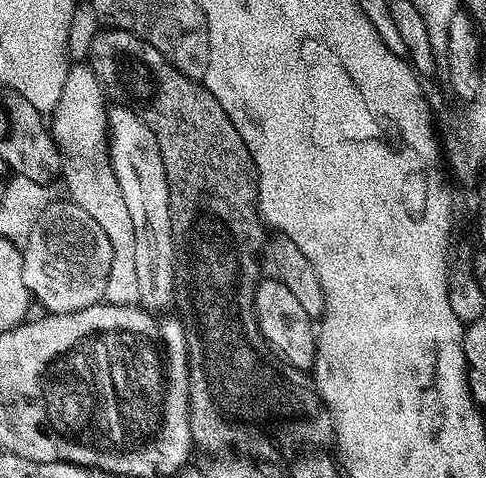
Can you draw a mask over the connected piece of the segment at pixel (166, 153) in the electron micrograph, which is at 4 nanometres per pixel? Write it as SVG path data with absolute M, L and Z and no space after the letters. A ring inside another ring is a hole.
M108 26L107 31L99 31L91 39L91 49L89 48L89 66L103 84L104 92L108 96L116 95L120 104L132 107L137 114L153 129L153 137L157 137L157 145L161 149L161 161L165 161L165 177L169 181L169 205L171 206L171 228L175 234L175 261L178 267L178 278L175 280L174 302L179 303L178 314L181 322L187 328L187 364L189 365L189 421L191 422L191 441L196 448L203 451L215 451L211 453L227 453L230 447L236 447L236 452L242 453L247 457L255 455L287 455L290 451L295 451L298 447L307 447L312 443L312 448L319 449L322 443L332 442L333 439L333 420L331 412L327 410L323 399L316 390L314 380L308 372L298 371L289 362L284 362L282 358L273 350L272 344L264 339L259 332L259 321L253 310L255 305L255 293L257 284L261 278L259 272L259 250L263 247L263 231L265 224L259 218L259 178L255 176L255 162L245 145L245 141L237 133L237 129L229 121L225 109L209 93L209 89L204 87L202 82L189 78L185 73L181 73L174 67L163 54L153 45L149 45L140 35L134 35L123 27Z

